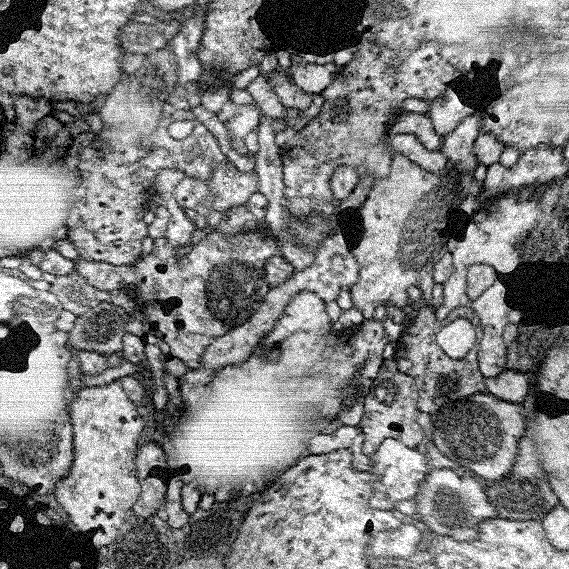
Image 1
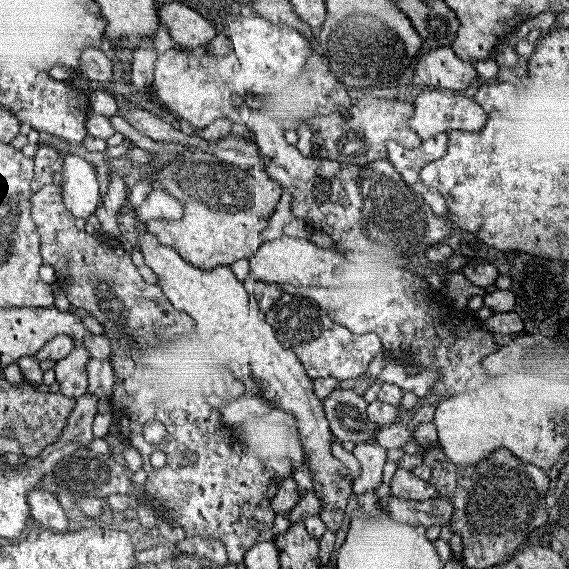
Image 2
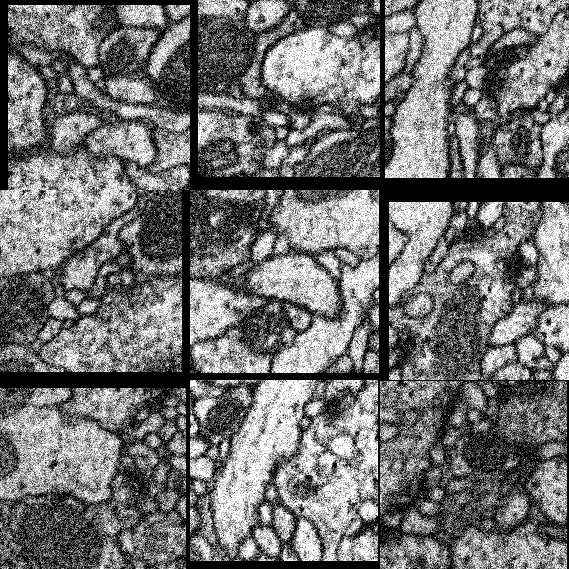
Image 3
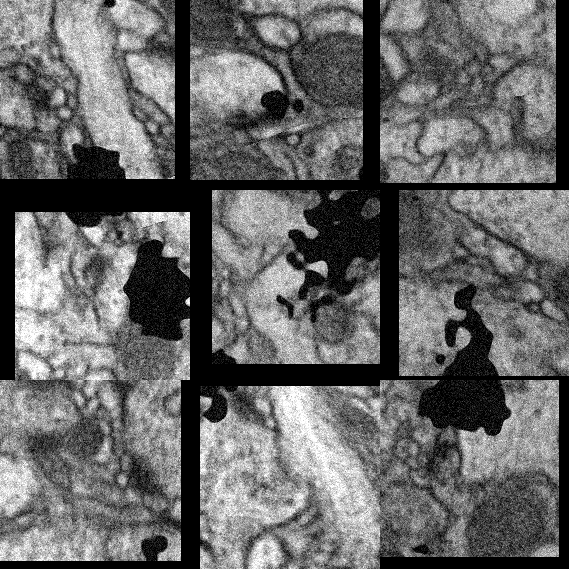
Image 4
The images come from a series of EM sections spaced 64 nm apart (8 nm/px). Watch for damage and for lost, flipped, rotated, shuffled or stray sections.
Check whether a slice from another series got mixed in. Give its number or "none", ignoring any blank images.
none

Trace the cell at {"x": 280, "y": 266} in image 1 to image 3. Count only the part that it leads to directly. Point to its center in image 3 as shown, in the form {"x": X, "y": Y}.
{"x": 299, "y": 317}

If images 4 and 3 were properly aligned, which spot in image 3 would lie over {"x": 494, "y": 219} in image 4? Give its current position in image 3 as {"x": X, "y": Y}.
{"x": 86, "y": 225}

